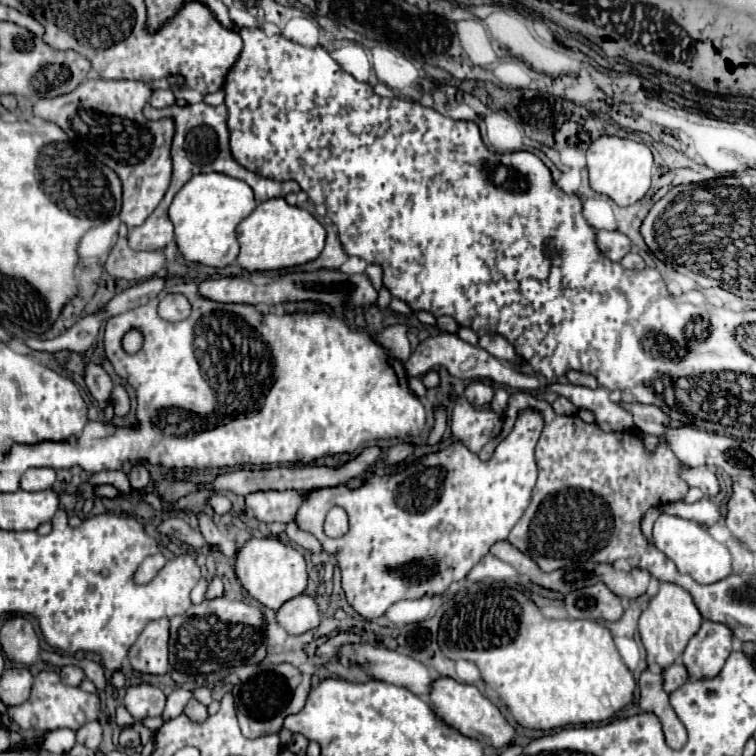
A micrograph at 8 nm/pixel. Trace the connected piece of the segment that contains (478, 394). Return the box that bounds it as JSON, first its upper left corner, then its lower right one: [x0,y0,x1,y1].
[465,381,495,409]

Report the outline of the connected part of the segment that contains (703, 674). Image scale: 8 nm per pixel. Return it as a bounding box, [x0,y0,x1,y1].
[683,621,733,679]

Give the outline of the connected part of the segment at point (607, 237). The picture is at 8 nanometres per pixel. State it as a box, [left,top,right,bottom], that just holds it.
[597,229,631,261]

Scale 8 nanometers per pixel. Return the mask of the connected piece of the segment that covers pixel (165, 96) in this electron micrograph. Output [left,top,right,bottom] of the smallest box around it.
[149,89,175,109]

